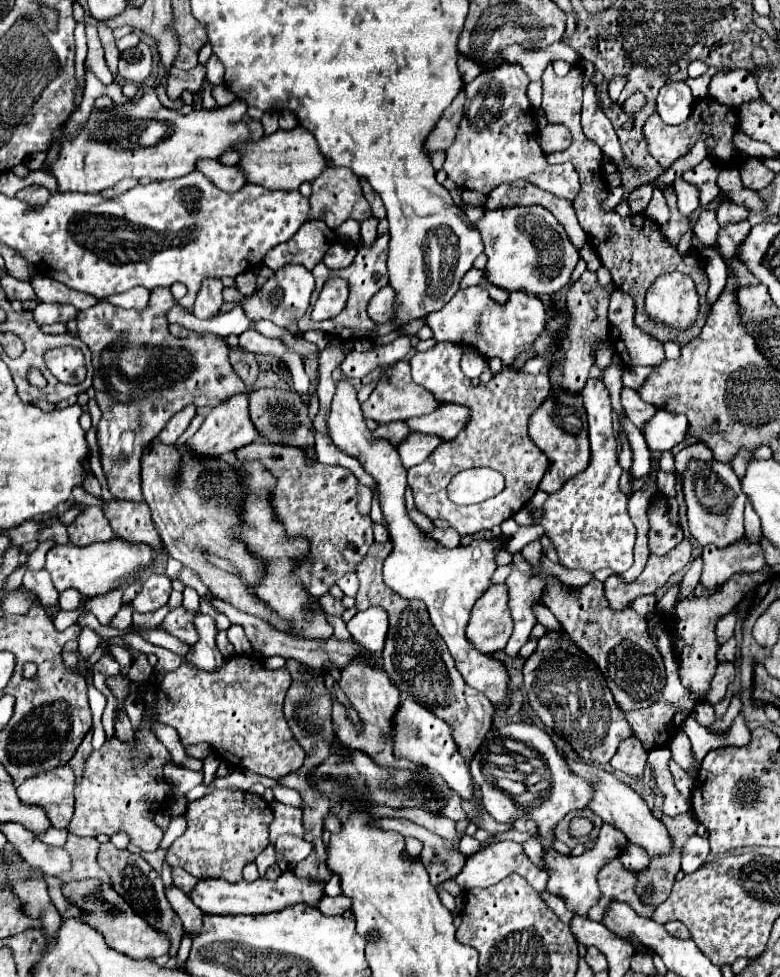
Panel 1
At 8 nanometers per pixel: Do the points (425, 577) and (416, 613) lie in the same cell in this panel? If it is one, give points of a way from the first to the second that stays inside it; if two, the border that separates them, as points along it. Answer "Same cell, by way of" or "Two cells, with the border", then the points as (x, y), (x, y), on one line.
Two cells, with the border (394, 591), (407, 599), (423, 600), (429, 612), (429, 619), (432, 619), (432, 624), (438, 631)

